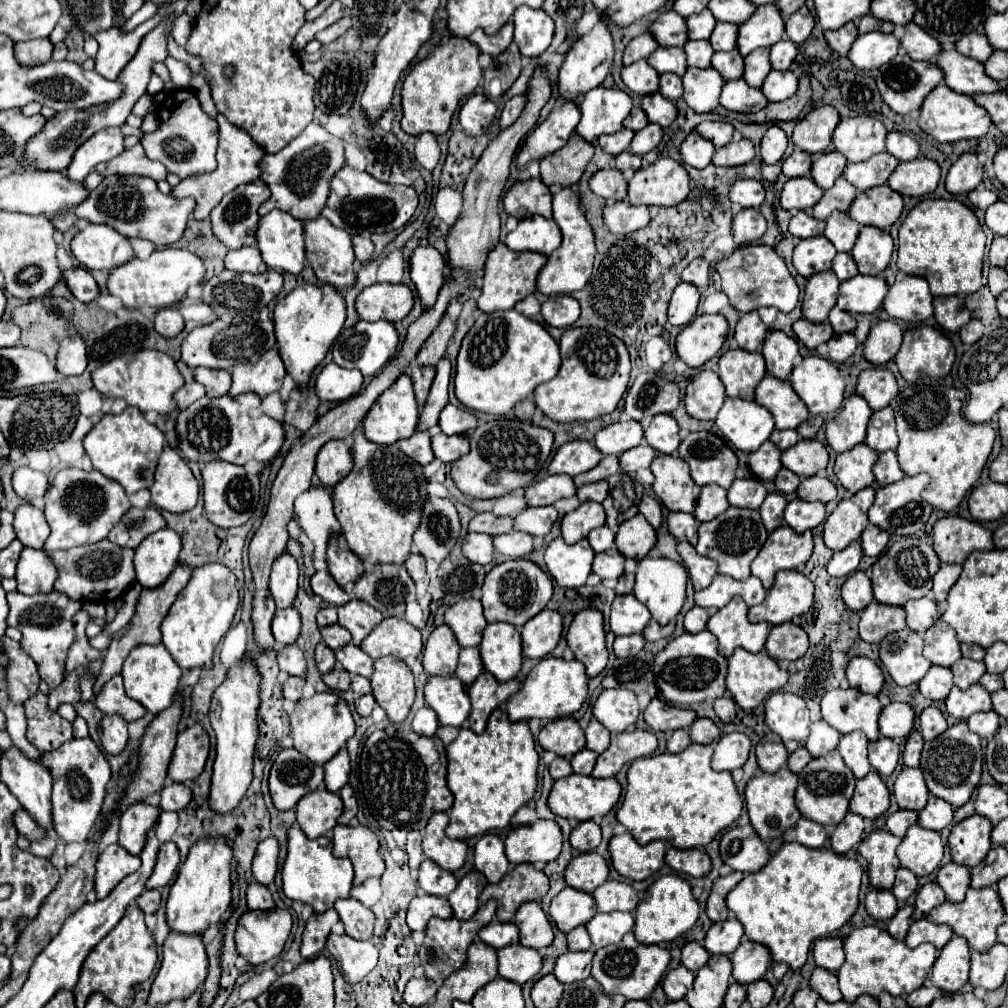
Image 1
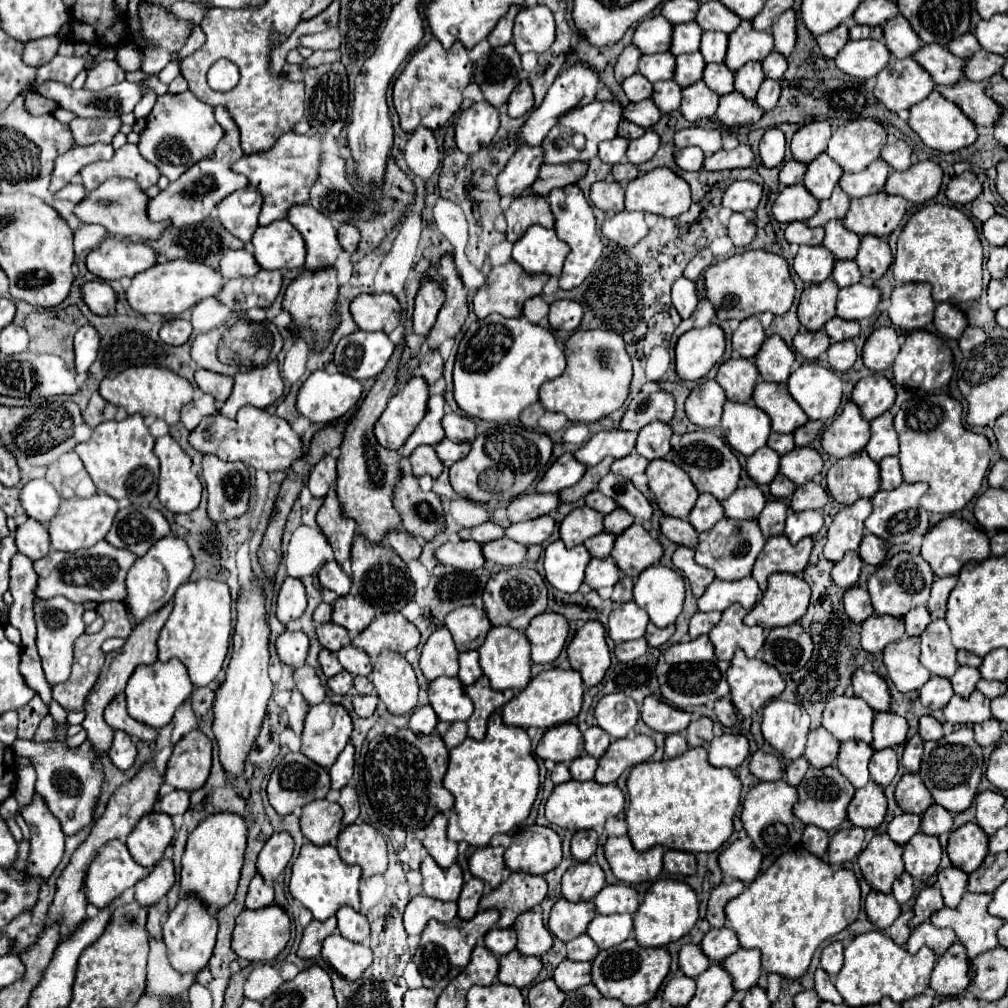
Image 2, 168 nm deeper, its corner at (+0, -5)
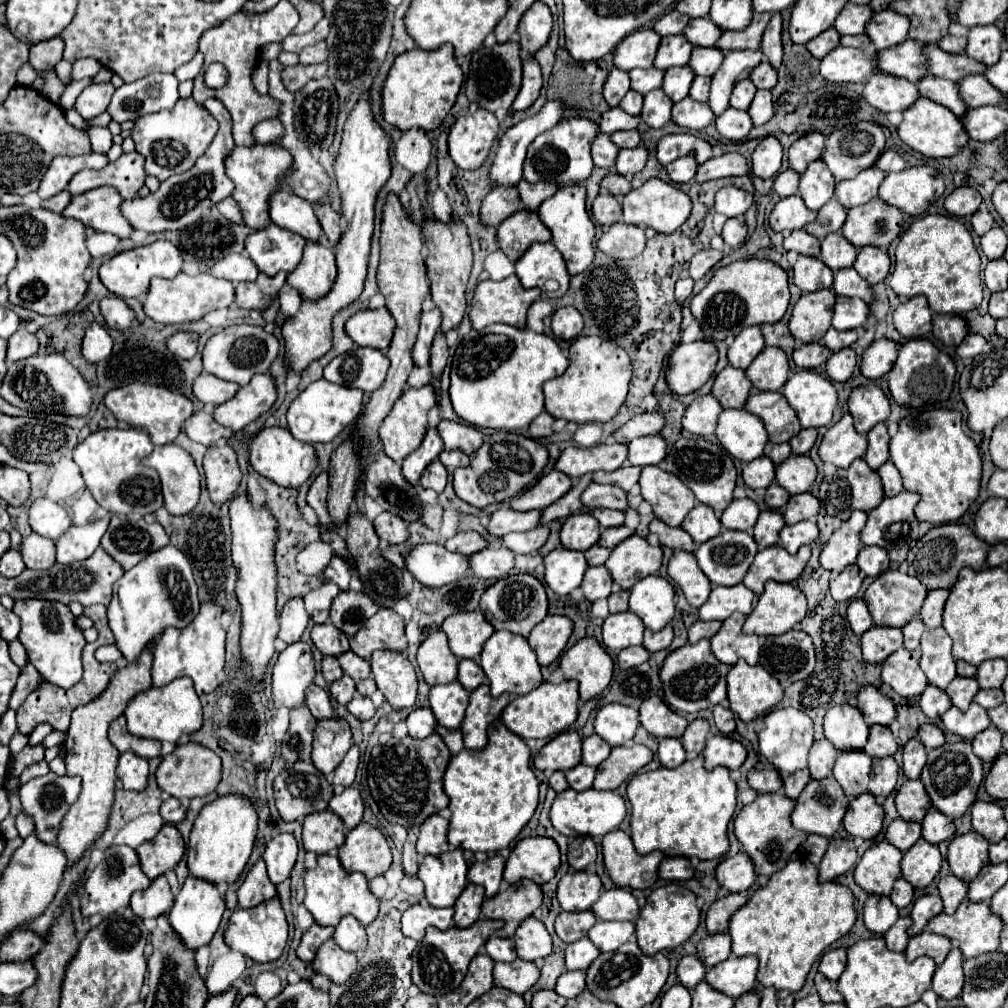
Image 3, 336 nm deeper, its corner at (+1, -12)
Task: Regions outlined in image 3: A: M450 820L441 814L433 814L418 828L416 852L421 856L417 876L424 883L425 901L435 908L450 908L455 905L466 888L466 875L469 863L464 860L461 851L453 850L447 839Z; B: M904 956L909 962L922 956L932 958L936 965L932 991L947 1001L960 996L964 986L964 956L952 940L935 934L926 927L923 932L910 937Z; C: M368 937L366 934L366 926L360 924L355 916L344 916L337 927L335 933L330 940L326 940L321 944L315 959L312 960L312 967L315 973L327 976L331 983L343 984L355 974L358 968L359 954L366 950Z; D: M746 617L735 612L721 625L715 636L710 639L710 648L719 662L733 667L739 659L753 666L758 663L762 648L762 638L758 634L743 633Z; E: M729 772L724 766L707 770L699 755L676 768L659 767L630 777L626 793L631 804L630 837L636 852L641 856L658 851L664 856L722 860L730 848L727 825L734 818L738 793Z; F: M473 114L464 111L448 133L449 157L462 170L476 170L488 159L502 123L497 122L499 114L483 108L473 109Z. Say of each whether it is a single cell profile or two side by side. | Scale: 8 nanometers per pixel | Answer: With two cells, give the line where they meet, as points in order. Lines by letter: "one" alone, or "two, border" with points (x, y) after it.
A: two, border (452, 849), (444, 851), (437, 856), (427, 854), (421, 857)
B: two, border (953, 942), (951, 949), (942, 962), (936, 966)
C: two, border (333, 938), (343, 949), (358, 954)
D: one
E: one
F: one

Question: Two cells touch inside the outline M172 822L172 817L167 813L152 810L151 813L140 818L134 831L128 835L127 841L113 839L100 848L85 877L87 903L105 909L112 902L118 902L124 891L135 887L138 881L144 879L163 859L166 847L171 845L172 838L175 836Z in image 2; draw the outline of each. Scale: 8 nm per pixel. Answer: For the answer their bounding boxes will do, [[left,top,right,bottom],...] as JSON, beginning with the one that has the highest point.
[[126,811,175,870],[85,839,150,909]]

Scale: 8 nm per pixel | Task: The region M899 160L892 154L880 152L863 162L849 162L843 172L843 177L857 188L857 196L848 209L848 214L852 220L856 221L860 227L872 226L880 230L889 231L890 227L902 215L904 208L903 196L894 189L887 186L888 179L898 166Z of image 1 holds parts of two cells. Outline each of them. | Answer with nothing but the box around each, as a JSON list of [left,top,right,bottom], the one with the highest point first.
[[843,151,899,191],[848,185,905,231]]

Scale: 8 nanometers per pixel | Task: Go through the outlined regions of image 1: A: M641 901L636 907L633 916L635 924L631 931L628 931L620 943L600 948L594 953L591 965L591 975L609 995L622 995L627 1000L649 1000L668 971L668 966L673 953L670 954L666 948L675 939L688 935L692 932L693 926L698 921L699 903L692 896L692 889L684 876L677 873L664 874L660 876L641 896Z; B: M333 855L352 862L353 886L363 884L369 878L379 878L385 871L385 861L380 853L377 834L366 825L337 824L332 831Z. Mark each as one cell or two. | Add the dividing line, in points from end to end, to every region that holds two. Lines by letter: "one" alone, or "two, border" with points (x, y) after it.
A: two, border (632, 930), (633, 936), (637, 941), (647, 944), (663, 943), (665, 945)
B: one

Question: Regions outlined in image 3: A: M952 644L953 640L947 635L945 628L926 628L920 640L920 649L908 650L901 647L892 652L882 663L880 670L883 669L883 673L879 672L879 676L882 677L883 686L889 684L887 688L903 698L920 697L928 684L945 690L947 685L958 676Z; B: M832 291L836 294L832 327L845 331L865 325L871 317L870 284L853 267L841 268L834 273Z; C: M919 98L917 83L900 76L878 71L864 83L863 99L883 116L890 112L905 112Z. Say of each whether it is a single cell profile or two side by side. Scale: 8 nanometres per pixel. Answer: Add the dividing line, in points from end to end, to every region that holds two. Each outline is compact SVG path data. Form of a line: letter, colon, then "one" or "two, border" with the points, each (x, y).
A: two, border (920, 648), (919, 666), (930, 683)
B: two, border (836, 296), (859, 297), (869, 303)
C: one

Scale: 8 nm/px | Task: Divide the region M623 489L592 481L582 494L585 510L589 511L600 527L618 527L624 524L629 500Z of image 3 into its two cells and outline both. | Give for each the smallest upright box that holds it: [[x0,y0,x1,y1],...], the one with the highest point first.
[[581,481,629,513],[589,508,625,528]]

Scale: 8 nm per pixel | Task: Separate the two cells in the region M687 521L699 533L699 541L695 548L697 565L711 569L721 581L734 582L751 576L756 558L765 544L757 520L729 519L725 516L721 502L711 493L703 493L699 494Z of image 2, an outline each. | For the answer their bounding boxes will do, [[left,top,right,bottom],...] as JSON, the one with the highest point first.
[[687,493,725,534],[695,516,765,581]]

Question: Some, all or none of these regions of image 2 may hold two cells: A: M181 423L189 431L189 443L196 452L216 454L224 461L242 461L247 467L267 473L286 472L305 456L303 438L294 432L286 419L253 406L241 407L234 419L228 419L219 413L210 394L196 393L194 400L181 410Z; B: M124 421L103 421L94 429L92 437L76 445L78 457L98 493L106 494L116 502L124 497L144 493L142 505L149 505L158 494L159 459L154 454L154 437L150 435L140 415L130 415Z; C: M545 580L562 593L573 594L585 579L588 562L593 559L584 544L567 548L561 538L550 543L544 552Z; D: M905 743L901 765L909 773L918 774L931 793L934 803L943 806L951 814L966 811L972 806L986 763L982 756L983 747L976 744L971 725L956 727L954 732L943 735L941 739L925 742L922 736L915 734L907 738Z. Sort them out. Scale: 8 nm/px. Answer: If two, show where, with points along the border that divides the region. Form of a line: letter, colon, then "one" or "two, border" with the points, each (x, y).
A: two, border (218, 412), (203, 419), (189, 432)
B: one
C: one
D: two, border (923, 742), (922, 756), (917, 772)

